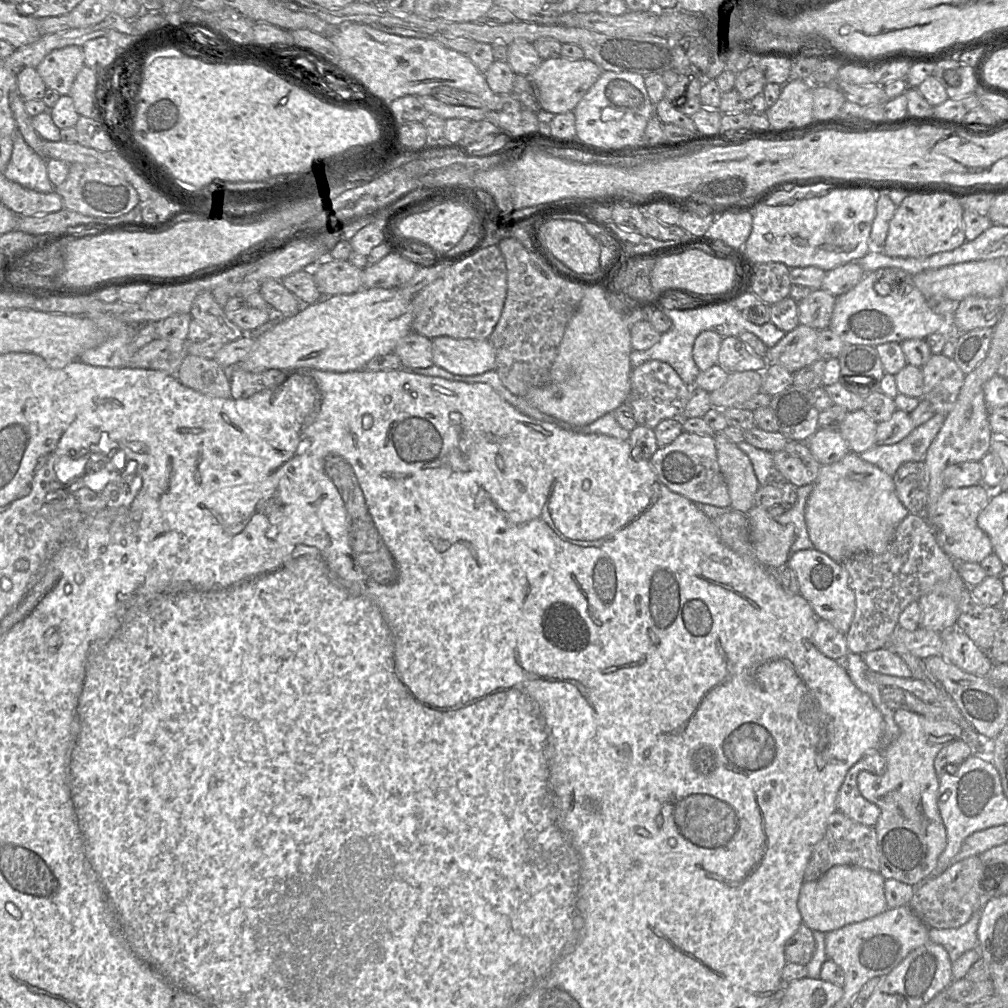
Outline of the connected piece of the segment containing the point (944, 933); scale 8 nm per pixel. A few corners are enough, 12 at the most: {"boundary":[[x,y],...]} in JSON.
{"boundary":[[981,911],[959,928],[929,928],[953,963],[978,949]]}

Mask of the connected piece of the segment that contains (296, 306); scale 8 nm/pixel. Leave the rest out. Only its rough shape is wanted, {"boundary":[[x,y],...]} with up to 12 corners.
{"boundary":[[281,280],[263,281],[259,293],[278,316],[304,306]]}

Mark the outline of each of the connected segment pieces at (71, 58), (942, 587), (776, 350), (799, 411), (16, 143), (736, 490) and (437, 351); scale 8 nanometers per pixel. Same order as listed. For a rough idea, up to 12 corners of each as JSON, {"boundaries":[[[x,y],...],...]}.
{"boundaries":[[[82,47],[53,50],[36,70],[47,88],[68,95],[84,66]],[[922,514],[882,554],[843,567],[856,611],[848,650],[887,647],[929,593],[958,605],[957,629],[988,652],[1007,619],[979,604]],[[799,324],[767,353],[792,373],[819,360],[818,330]],[[791,385],[769,405],[778,432],[806,442],[819,429],[813,391]],[[17,128],[4,176],[42,193],[54,191],[46,160]],[[720,433],[717,461],[731,499],[747,513],[760,487],[749,457]],[[432,339],[433,361],[474,376],[494,370],[489,340]]]}

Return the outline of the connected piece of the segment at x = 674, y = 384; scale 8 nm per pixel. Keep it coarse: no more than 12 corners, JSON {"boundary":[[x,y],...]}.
{"boundary":[[666,362],[634,367],[637,425],[681,419],[691,393]]}

